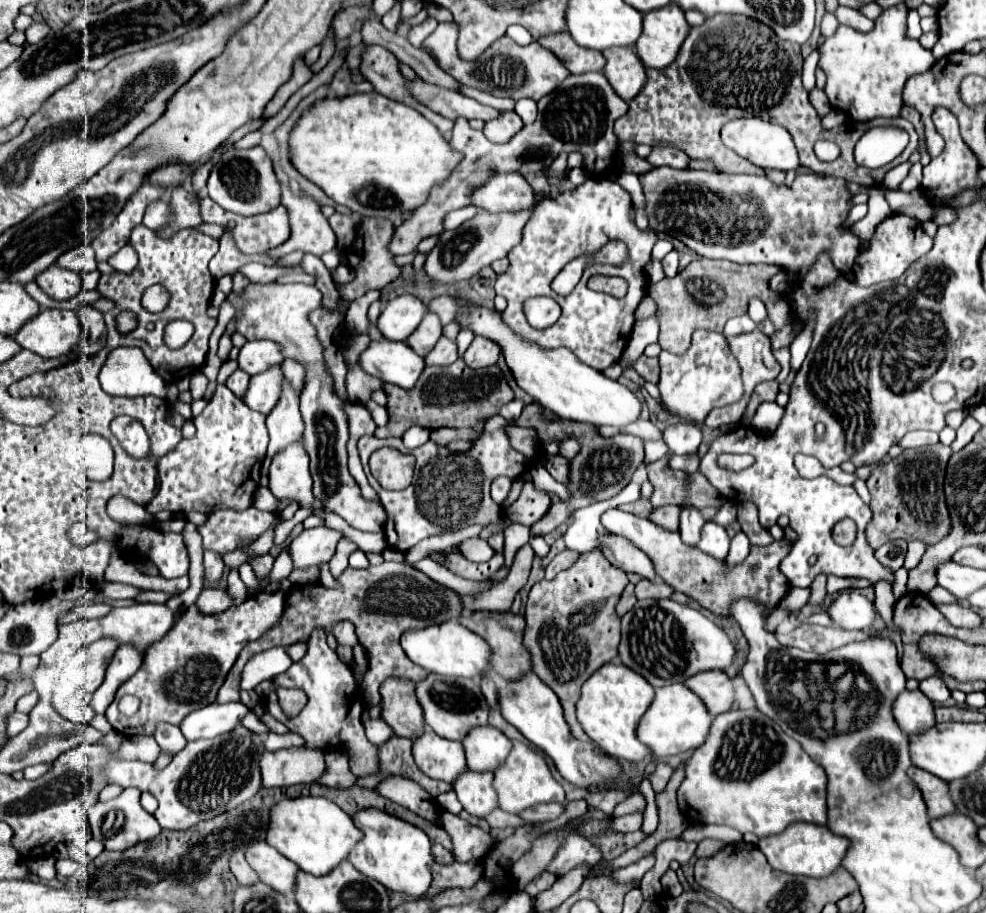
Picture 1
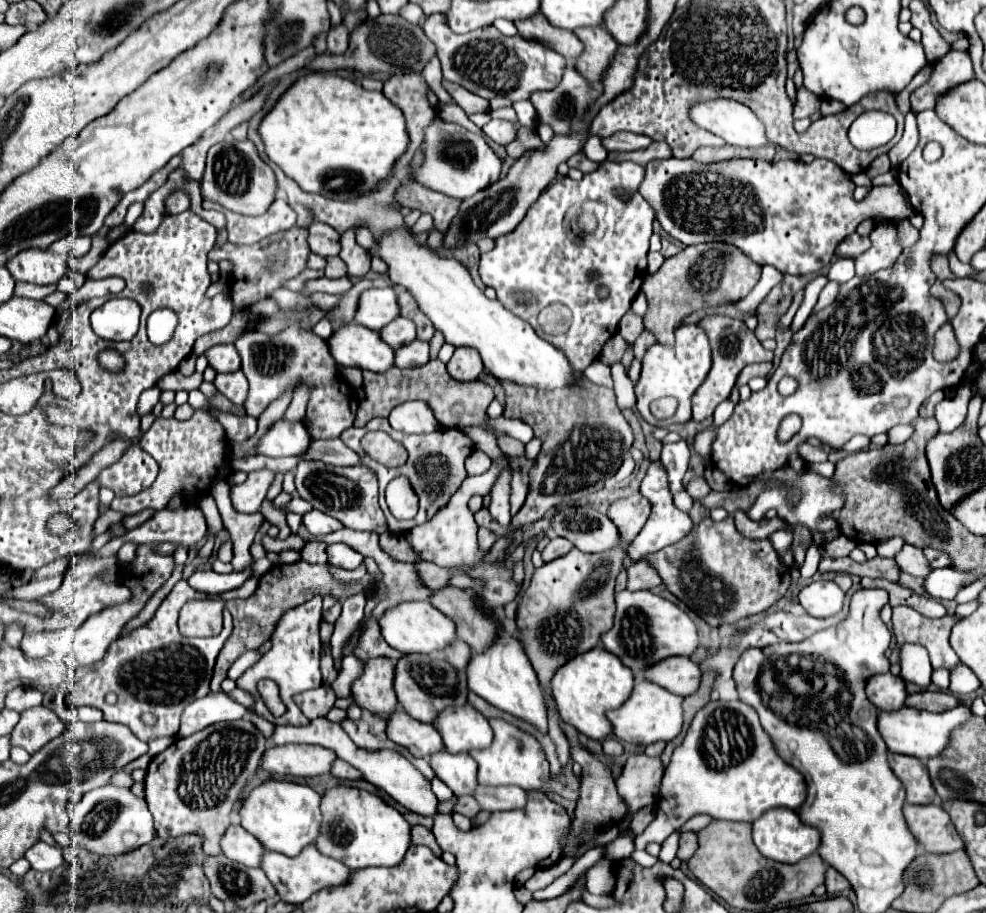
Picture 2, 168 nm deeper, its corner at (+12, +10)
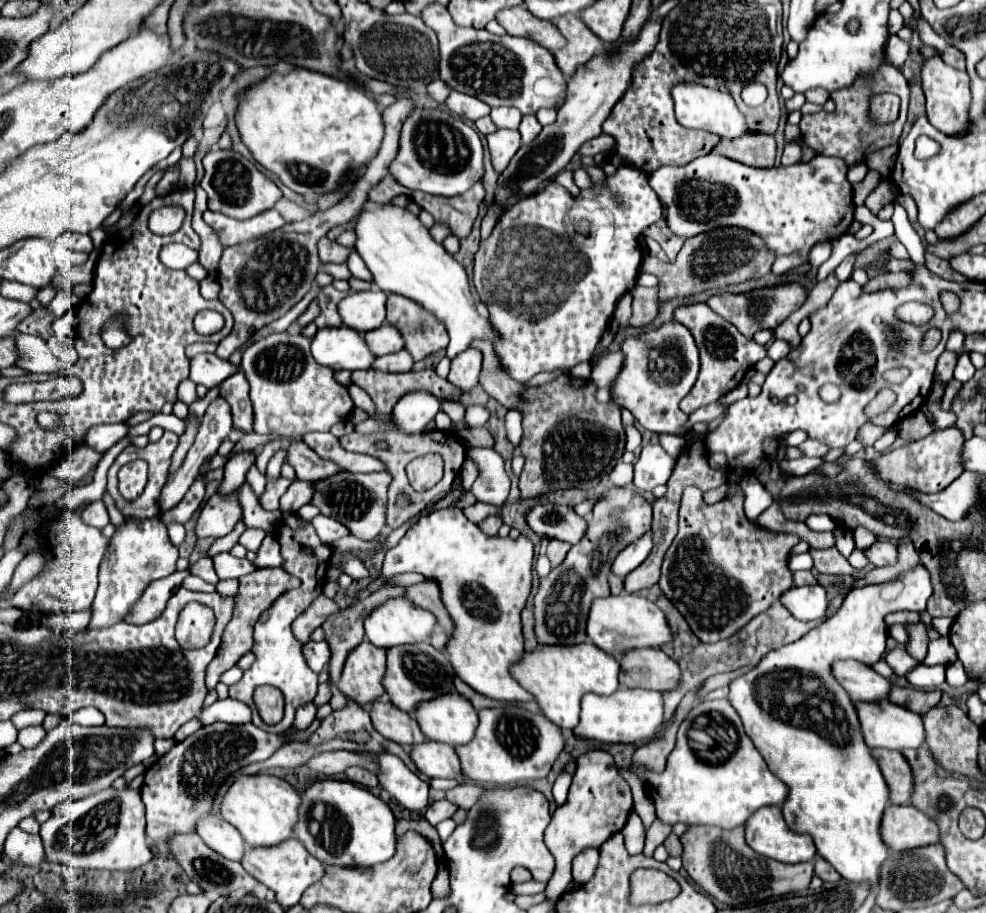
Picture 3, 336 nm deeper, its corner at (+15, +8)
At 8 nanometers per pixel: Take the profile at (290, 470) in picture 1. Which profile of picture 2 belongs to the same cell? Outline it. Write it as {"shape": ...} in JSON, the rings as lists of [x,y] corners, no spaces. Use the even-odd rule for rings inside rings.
{"shape":[[[258,470],[258,472],[250,472],[244,484],[232,486],[230,488],[230,500],[236,512],[240,514],[254,514],[260,510],[262,500],[266,498],[268,486],[274,480],[272,470]]]}

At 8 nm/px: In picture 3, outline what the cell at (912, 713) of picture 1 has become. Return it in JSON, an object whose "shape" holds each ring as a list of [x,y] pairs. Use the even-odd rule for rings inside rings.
{"shape":[[[845,660],[833,664],[835,678],[843,684],[843,688],[849,692],[853,702],[881,702],[889,700],[891,694],[891,682],[883,676],[879,676],[871,666]]]}

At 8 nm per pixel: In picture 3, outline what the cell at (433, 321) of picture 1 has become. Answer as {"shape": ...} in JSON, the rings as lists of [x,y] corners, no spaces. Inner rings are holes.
{"shape":[[[383,324],[377,330],[367,332],[365,340],[367,340],[369,348],[373,350],[373,354],[377,354],[377,356],[385,356],[385,354],[397,352],[397,350],[403,350],[403,346],[405,346],[401,332],[391,324]]]}

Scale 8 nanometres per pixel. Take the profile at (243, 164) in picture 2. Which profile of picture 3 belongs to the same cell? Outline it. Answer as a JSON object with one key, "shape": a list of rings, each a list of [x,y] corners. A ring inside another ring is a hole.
{"shape":[[[221,148],[209,150],[203,158],[203,168],[205,178],[201,186],[209,194],[207,204],[209,210],[213,212],[221,212],[237,220],[247,220],[273,208],[275,202],[281,198],[281,190],[277,188],[277,184],[271,178],[267,178],[251,160],[243,158],[235,150],[221,150]]]}

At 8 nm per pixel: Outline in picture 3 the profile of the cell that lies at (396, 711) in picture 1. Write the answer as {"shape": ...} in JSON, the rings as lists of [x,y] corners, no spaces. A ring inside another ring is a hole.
{"shape":[[[363,640],[349,656],[337,688],[357,704],[373,704],[385,694],[385,650]]]}

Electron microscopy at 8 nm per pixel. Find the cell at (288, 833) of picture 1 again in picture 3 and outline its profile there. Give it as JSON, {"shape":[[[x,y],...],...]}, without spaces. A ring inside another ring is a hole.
{"shape":[[[269,774],[241,776],[233,782],[221,804],[221,816],[233,824],[249,848],[277,846],[293,836],[293,826],[299,818],[301,796],[285,780]]]}

